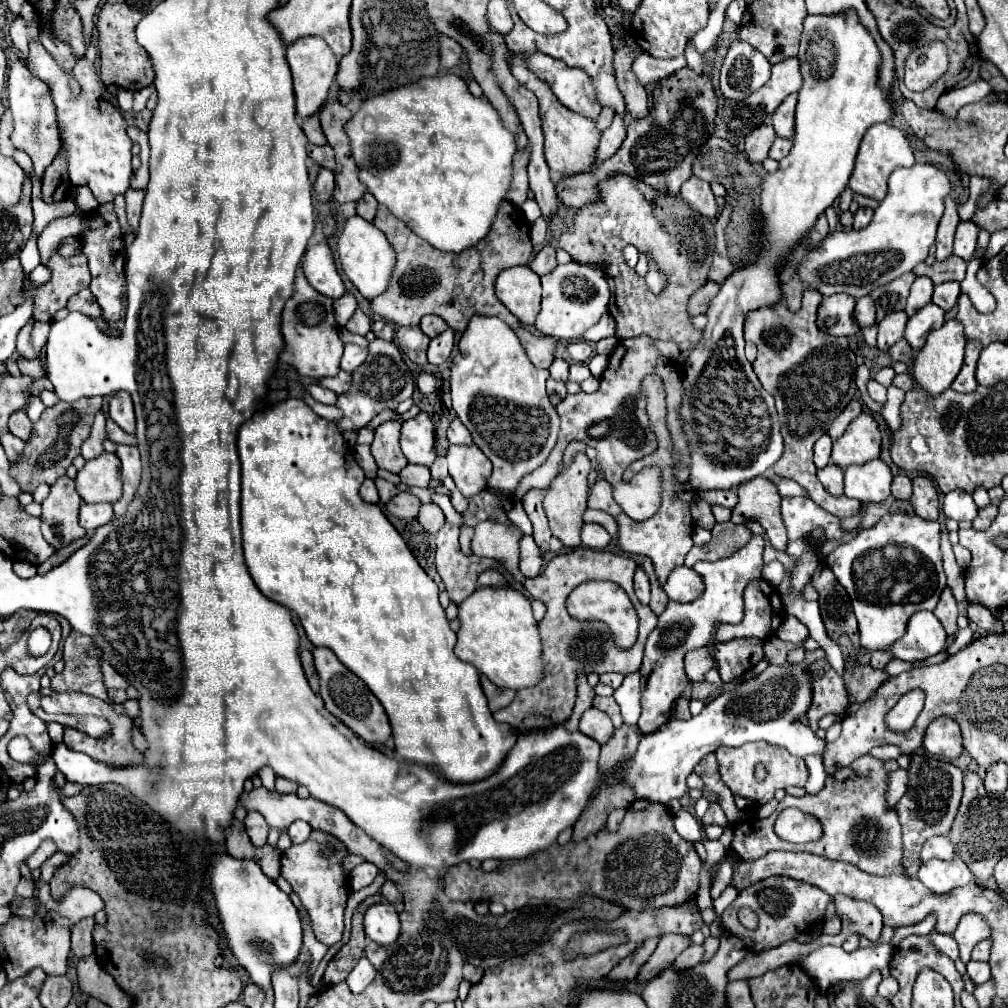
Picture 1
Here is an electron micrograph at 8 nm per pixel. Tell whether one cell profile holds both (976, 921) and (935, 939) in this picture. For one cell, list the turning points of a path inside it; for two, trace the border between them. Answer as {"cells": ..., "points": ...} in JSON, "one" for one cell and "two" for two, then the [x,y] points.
{"cells":"two","points":[[952,936],[956,940],[956,943],[959,947],[959,958]]}

